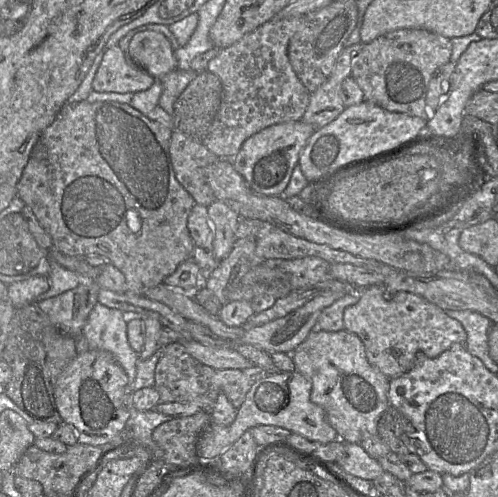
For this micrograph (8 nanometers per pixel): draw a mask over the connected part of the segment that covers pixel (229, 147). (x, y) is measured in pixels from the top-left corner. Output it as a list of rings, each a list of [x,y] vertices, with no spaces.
[[[293,17],[289,19],[270,19],[269,21],[265,22],[261,26],[259,26],[254,31],[246,34],[242,37],[239,41],[235,42],[234,44],[221,49],[218,54],[212,58],[207,64],[207,70],[219,77],[222,83],[222,100],[220,103],[220,107],[218,112],[213,120],[213,123],[209,129],[208,134],[202,140],[203,144],[215,155],[220,157],[221,159],[233,159],[237,153],[239,152],[242,144],[246,139],[248,139],[253,134],[259,132],[260,130],[269,127],[274,124],[279,124],[288,121],[297,121],[301,120],[308,105],[310,102],[310,92],[306,89],[306,87],[301,83],[297,75],[295,74],[289,58],[288,58],[288,44],[290,38],[298,29],[299,25],[301,24],[301,17]]]

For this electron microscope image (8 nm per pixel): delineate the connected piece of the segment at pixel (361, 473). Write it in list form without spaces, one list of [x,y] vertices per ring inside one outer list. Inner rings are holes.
[[[345,443],[344,455],[336,463],[347,473],[365,480],[373,481],[384,469],[380,463],[370,457],[360,443]]]

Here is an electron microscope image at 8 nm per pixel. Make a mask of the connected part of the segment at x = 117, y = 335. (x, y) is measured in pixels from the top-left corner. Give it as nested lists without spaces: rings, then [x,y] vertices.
[[[97,303],[88,316],[82,334],[86,337],[90,350],[103,350],[113,355],[127,374],[125,392],[132,394],[138,353],[128,342],[128,318],[129,316],[120,310]]]

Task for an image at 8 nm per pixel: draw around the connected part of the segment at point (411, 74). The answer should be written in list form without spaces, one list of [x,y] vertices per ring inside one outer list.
[[[403,28],[383,34],[367,44],[352,59],[351,76],[364,93],[364,100],[390,112],[406,113],[428,121],[426,93],[433,73],[450,61],[452,43],[447,37],[424,29]]]

